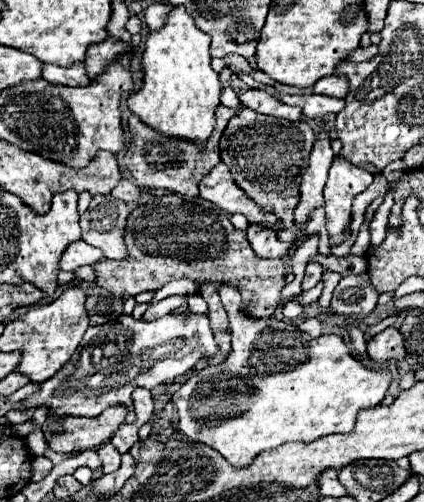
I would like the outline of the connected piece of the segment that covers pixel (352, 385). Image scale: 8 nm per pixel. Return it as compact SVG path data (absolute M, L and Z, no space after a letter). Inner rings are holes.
M227 282L217 284L223 308L229 316L229 334L231 334L231 352L217 364L207 366L195 376L191 376L175 394L173 402L179 410L179 432L191 440L213 446L225 460L233 466L247 466L259 452L277 448L285 442L313 442L327 434L351 432L355 416L361 408L371 408L381 404L385 392L391 386L389 370L371 370L357 360L345 340L337 334L323 334L311 338L295 324L269 318L245 316L241 310L241 292Z

